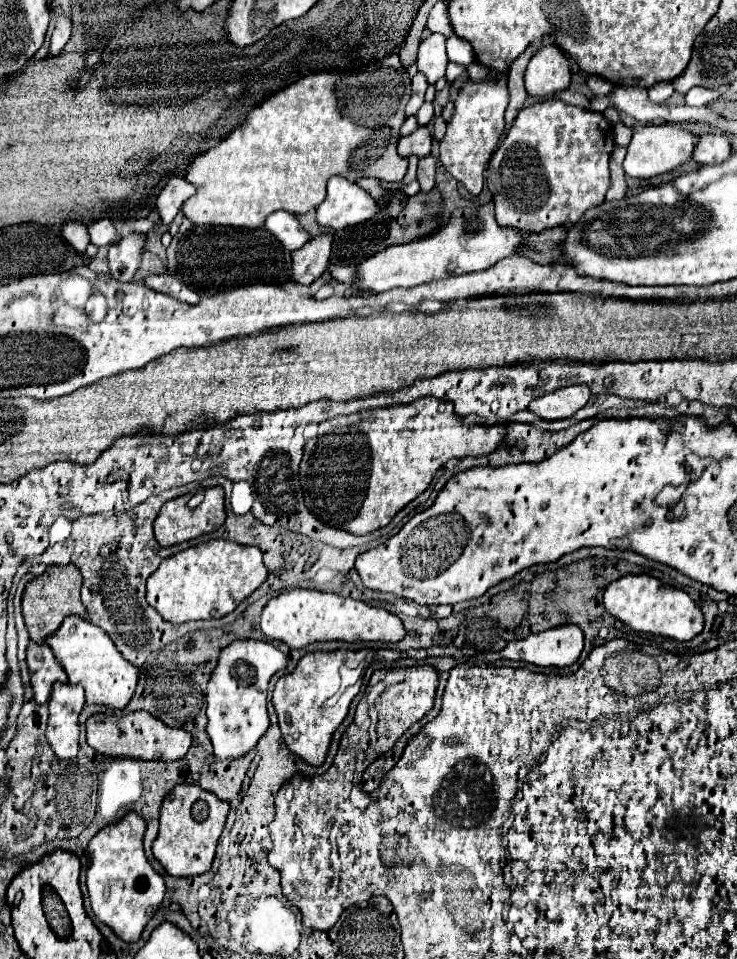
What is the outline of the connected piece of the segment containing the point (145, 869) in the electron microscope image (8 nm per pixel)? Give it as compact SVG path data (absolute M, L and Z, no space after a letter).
M129 812L119 822L99 830L89 842L89 866L87 866L87 890L93 914L107 924L123 942L137 942L147 922L157 912L163 896L163 878L153 870L143 852L145 820Z

